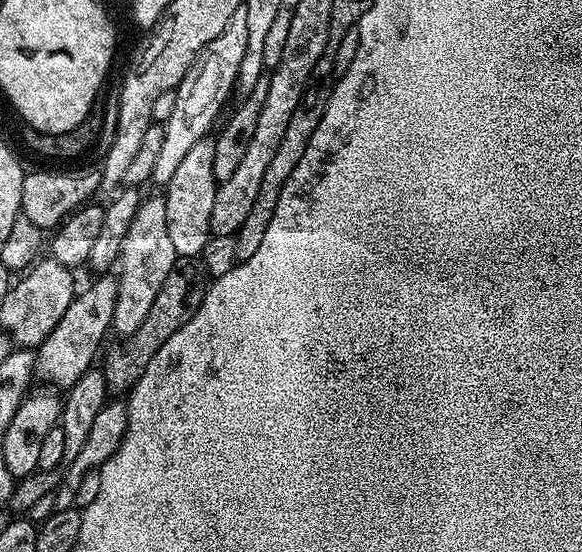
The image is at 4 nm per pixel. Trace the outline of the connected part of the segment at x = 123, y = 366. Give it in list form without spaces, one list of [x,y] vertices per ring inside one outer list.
[[[178,264],[172,272],[168,272],[168,280],[164,280],[164,288],[156,296],[148,316],[144,316],[144,324],[132,335],[129,335],[119,346],[114,346],[110,351],[107,349],[106,366],[104,373],[106,375],[106,385],[111,391],[126,390],[129,391],[140,380],[140,376],[148,368],[152,356],[161,348],[162,342],[172,336],[172,332],[179,330],[200,308],[202,297],[206,295],[207,287],[194,282],[194,270],[190,264]]]

